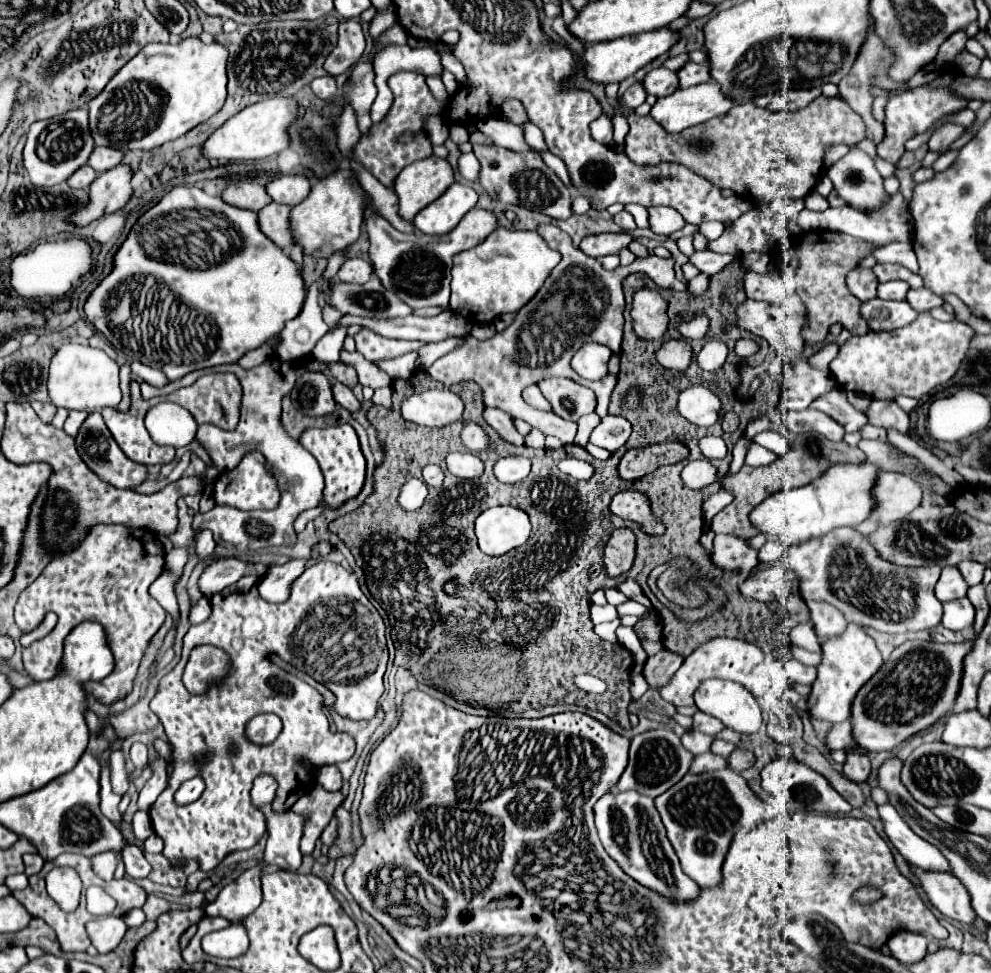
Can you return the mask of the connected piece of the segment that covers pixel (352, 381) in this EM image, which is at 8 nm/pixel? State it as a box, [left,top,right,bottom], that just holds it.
[326,361,358,389]

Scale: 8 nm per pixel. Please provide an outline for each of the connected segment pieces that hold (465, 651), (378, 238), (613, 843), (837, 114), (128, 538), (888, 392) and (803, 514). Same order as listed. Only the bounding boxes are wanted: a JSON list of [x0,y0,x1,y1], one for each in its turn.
[[330,259,788,729],[364,193,498,309],[596,791,698,901],[626,95,866,203],[16,525,164,705],[830,313,974,401],[750,461,878,549]]

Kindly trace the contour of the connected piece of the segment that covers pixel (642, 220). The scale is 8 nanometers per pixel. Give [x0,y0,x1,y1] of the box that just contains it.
[624,205,648,229]

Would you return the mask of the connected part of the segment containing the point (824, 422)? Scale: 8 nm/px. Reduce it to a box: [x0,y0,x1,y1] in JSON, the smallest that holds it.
[784,407,844,441]

